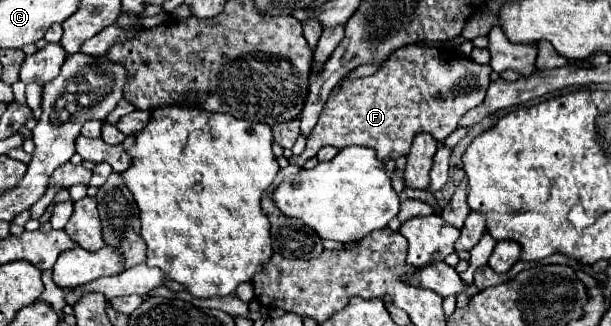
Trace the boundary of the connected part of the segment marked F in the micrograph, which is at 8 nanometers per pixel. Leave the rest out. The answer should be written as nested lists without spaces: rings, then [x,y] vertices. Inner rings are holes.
[[[407,45],[399,51],[393,51],[389,59],[381,65],[381,69],[371,77],[361,79],[347,79],[341,89],[335,87],[329,101],[325,103],[317,125],[313,127],[311,135],[307,137],[307,147],[301,155],[293,157],[293,163],[303,167],[309,157],[315,157],[317,151],[325,145],[335,149],[345,149],[349,145],[373,147],[379,155],[379,161],[395,159],[399,155],[407,155],[415,135],[431,133],[439,143],[443,143],[459,125],[459,119],[473,107],[481,105],[487,95],[487,87],[491,83],[491,67],[479,65],[473,59],[455,55],[451,49],[429,47],[429,45]]]

